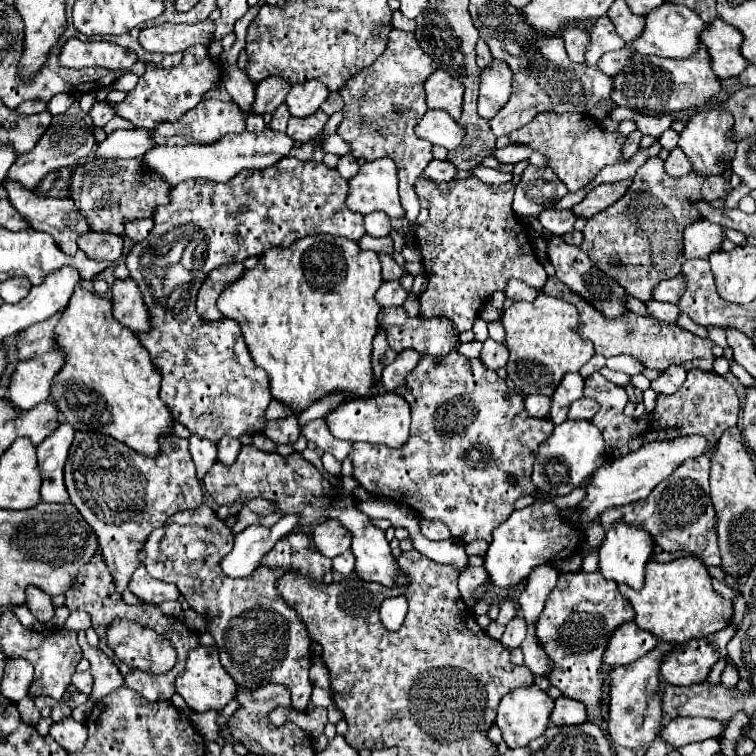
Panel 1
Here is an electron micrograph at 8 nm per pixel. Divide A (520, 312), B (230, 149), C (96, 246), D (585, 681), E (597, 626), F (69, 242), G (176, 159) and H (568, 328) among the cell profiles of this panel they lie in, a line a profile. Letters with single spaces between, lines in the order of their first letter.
A H
B G
C
D E
F

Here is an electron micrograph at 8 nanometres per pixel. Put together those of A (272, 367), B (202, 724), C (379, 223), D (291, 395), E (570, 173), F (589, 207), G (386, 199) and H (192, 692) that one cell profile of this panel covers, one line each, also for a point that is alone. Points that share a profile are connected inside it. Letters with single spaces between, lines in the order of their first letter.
A D
B
C
E
F
G
H

